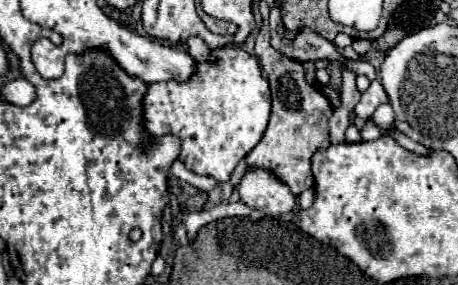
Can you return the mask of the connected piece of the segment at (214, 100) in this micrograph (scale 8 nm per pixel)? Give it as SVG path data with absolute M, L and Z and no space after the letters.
M224 45L210 51L210 61L196 61L192 75L186 81L168 81L168 83L152 83L142 99L142 125L146 135L154 141L164 135L176 135L180 139L180 161L186 169L214 177L224 183L230 179L234 167L246 157L262 139L268 117L270 117L270 87L268 79L262 75L260 63L256 57L248 55L238 45Z

